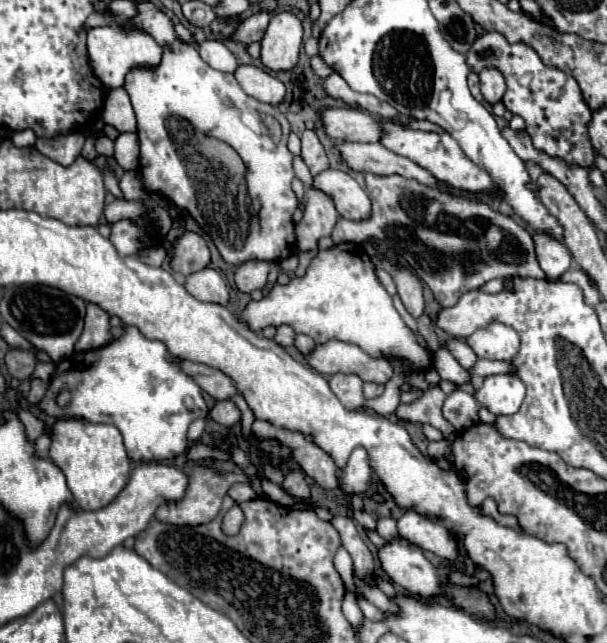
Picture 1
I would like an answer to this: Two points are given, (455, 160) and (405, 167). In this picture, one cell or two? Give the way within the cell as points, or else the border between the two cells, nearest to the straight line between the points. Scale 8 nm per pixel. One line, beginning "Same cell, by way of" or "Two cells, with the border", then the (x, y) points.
Two cells, with the border (380, 143), (388, 147), (388, 150), (396, 151), (396, 154), (411, 158), (426, 170), (431, 171), (439, 179), (439, 183)

